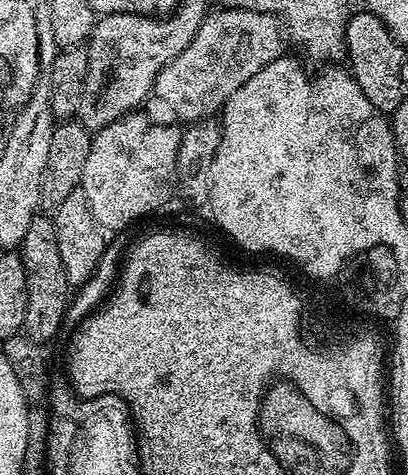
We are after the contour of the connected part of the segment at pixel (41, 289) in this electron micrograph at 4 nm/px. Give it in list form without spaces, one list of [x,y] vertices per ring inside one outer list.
[[[39,216],[29,224],[21,245],[21,253],[29,280],[29,312],[25,312],[25,333],[33,341],[47,344],[47,341],[63,326],[63,317],[67,314],[67,290],[69,291],[69,283],[65,276],[65,264],[61,262],[61,252],[57,250],[55,223],[50,217],[42,218]]]

